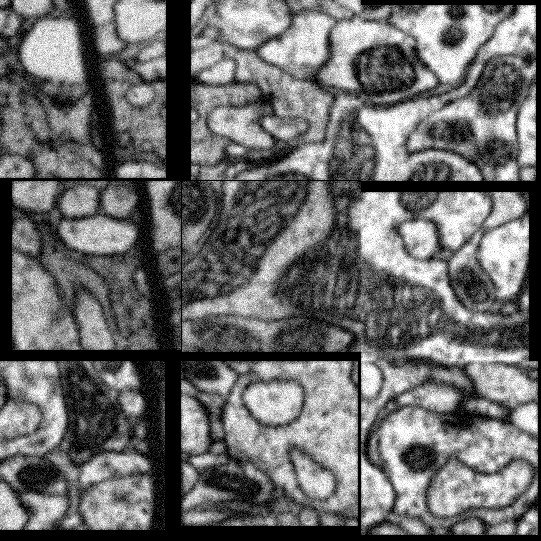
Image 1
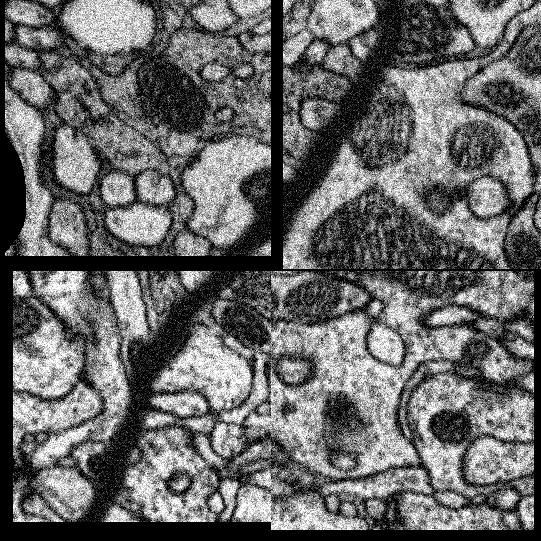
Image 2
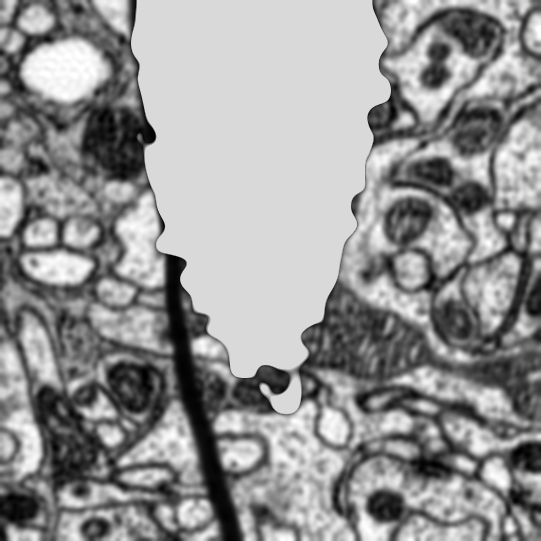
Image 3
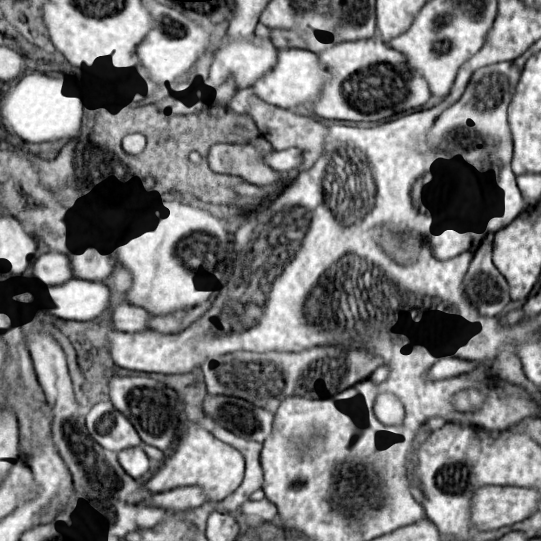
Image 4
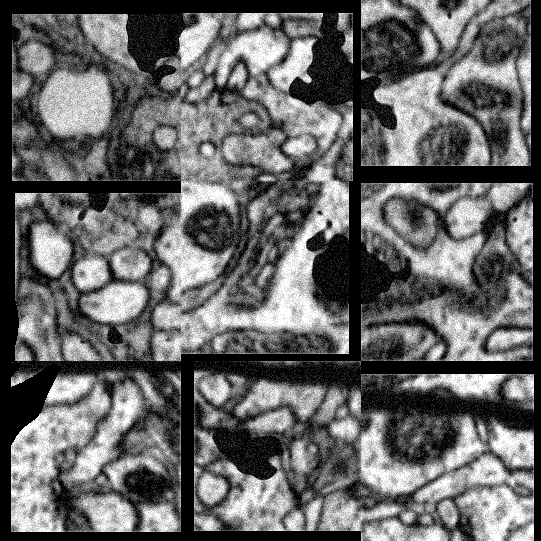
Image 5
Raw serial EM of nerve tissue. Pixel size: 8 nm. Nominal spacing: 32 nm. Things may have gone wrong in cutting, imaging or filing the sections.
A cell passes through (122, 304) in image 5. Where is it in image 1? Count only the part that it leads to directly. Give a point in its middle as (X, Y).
(99, 235)

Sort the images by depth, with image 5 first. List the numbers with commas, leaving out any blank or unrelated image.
5, 4, 2, 3, 1

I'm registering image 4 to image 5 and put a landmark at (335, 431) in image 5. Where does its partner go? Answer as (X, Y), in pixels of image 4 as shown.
(251, 510)

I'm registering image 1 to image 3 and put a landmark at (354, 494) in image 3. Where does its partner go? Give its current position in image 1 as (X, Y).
(388, 446)

